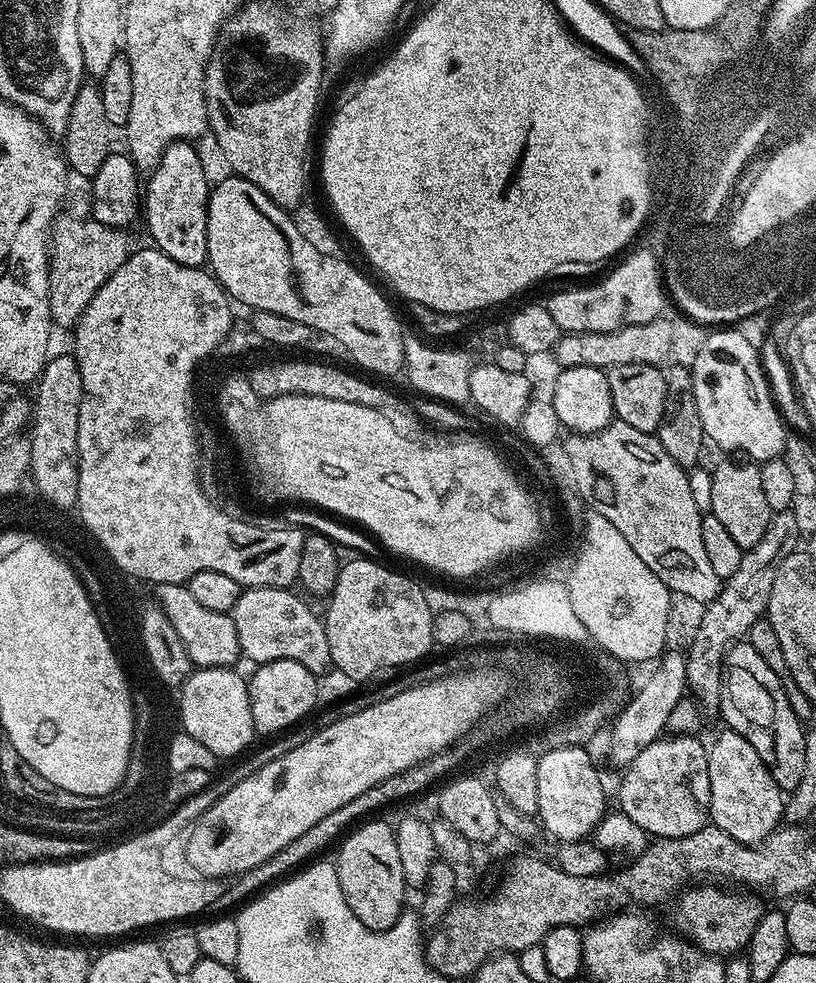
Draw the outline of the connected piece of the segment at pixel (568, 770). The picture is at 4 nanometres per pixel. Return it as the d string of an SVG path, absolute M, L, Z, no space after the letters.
M567 745L565 748L550 750L537 760L538 766L538 806L535 815L538 817L543 831L548 832L556 842L580 842L591 837L596 827L606 815L604 809L604 784L600 781L600 772L592 761L587 747Z

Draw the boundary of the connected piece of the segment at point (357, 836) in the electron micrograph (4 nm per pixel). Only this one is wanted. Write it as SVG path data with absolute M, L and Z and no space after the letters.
M372 818L353 827L339 841L340 853L334 857L334 863L339 885L342 886L342 894L346 898L346 906L350 906L350 910L354 910L354 918L358 918L358 922L362 922L362 926L366 926L370 930L384 932L387 928L392 928L394 922L398 922L400 913L405 911L404 892L406 893L406 885L402 874L402 862L398 859L398 846L393 825L376 819L380 818Z

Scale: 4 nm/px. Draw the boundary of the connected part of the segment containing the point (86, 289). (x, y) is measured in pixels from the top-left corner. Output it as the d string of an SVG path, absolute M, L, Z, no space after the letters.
M64 214L57 219L52 227L52 238L50 241L50 263L48 266L48 277L50 278L50 314L53 325L71 329L80 321L80 315L86 310L90 298L98 294L98 290L126 262L126 258L134 251L134 243L128 237L129 233L123 228L111 228L102 222L91 218L77 219L69 214Z

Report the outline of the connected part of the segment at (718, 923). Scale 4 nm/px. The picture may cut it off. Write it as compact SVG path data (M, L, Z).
M712 882L688 886L675 897L672 924L679 935L697 944L712 956L727 958L743 953L754 934L754 926L764 916L765 901L751 890L729 890Z

